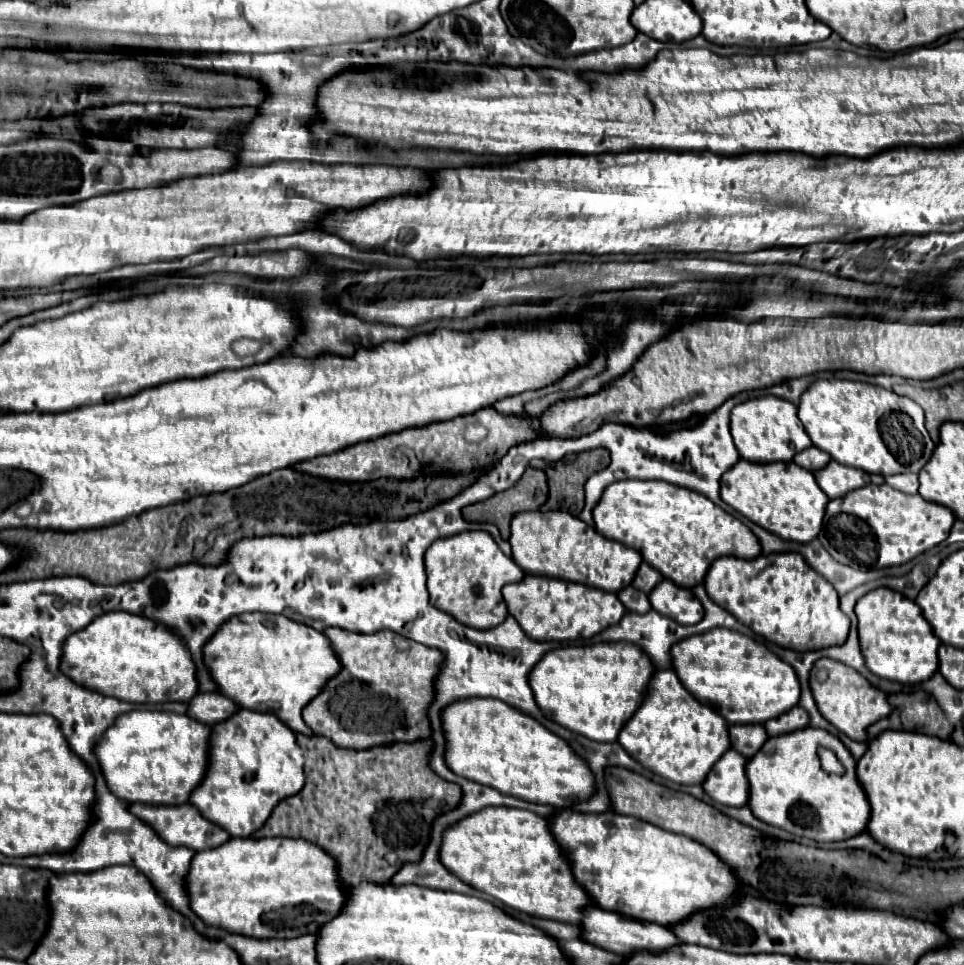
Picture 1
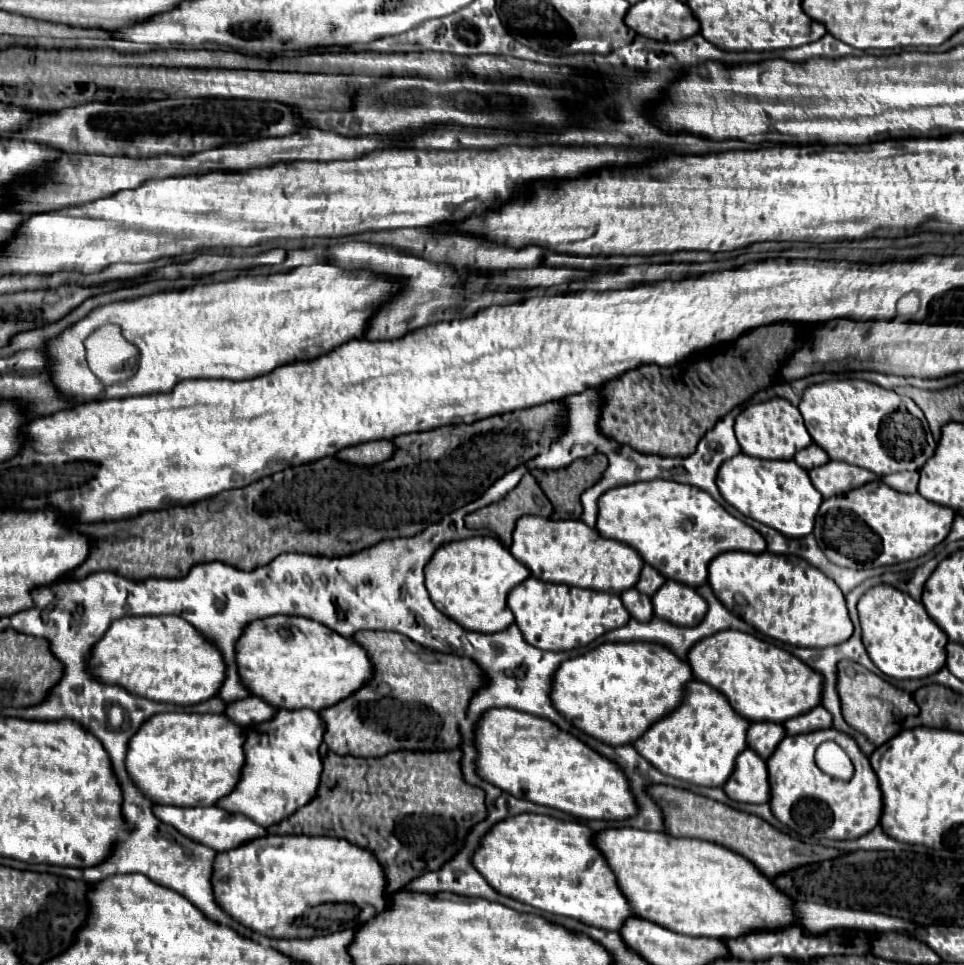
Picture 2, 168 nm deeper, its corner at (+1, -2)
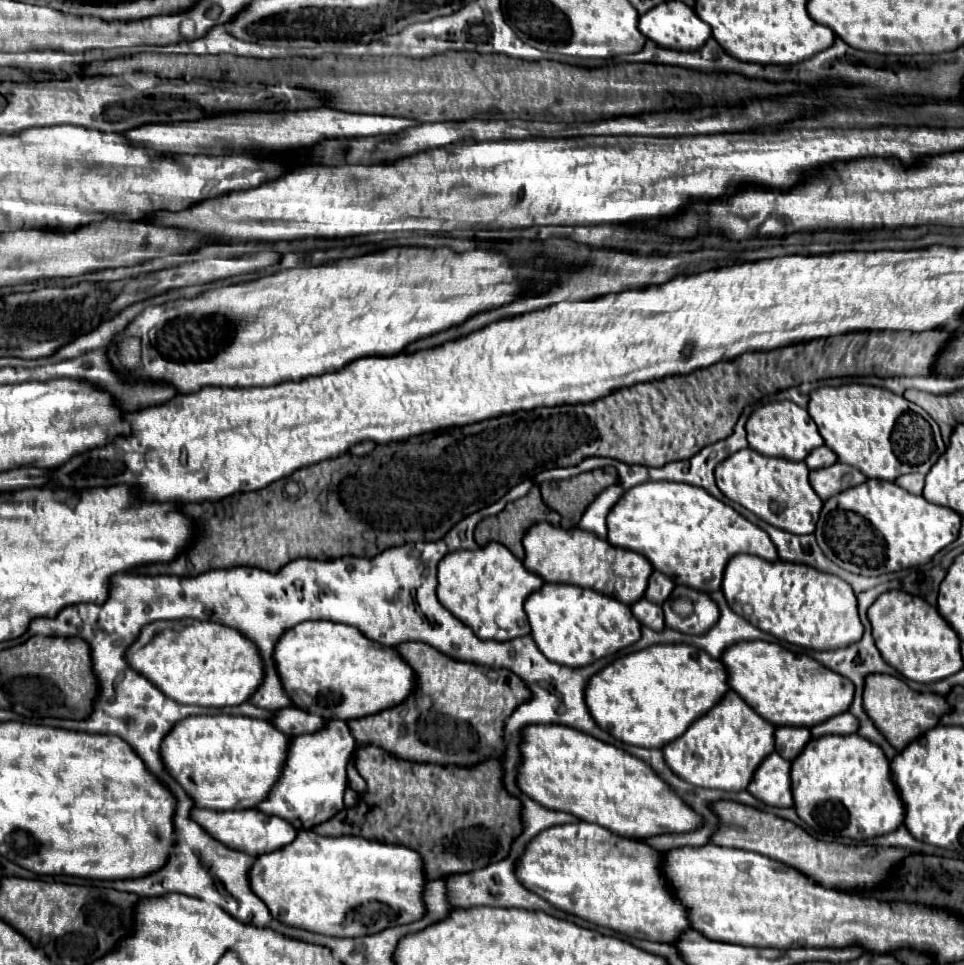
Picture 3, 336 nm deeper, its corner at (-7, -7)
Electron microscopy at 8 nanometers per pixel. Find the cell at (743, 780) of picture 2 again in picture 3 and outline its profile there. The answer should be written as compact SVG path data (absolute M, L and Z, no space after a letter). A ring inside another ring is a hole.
M772 752L762 760L756 768L752 782L746 788L754 798L762 800L764 804L788 808L792 806L792 792L790 792L790 762L784 760L780 754Z

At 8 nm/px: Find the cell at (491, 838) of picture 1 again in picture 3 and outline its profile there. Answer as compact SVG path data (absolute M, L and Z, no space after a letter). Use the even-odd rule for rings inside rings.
M590 822L560 824L542 830L526 844L524 854L520 854L514 862L518 882L522 882L526 890L538 894L542 900L552 902L558 910L580 916L592 924L612 928L628 938L674 942L682 930L690 928L690 922L686 920L686 910L682 910L684 906L670 894L658 870L658 854L646 842L612 834L610 830Z

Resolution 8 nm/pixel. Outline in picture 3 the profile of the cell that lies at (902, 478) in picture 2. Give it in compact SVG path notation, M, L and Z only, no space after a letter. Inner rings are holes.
M904 474L904 476L896 478L896 484L902 486L904 490L908 490L910 494L922 494L924 476L922 474Z

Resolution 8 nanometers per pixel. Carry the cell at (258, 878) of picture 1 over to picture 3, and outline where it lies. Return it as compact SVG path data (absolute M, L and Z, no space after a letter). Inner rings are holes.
M302 830L298 832L296 840L290 842L288 846L252 858L248 870L248 882L250 882L250 890L262 902L266 902L272 918L276 918L278 922L286 926L300 926L302 930L310 930L334 938L376 934L388 926L414 922L424 914L424 904L422 904L424 872L422 872L420 856L404 846L370 842L358 836L326 838L326 836L318 836L312 830Z

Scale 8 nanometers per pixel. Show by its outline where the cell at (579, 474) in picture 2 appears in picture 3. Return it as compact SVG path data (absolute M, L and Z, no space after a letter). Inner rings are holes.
M612 466L598 468L592 472L582 472L570 480L558 480L558 482L542 482L542 498L544 502L556 510L562 520L562 528L574 528L586 506L608 486L616 484L618 476Z

